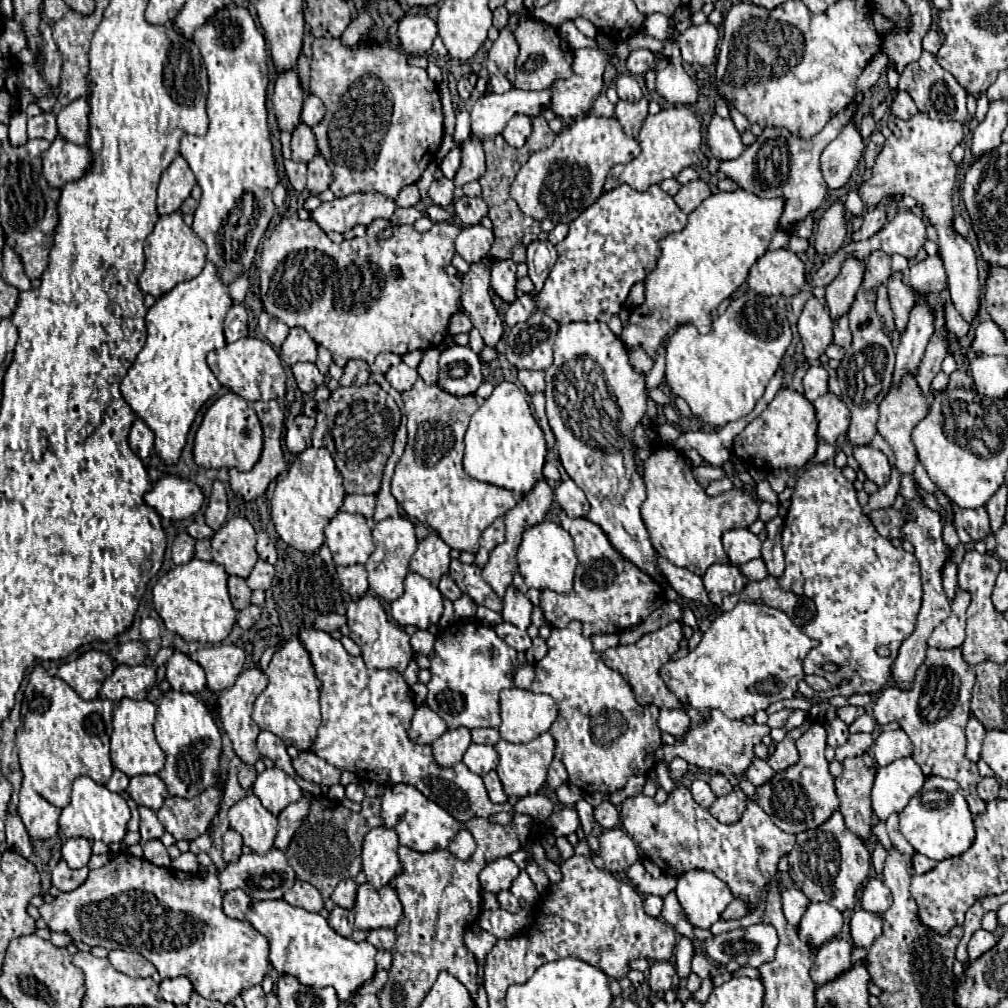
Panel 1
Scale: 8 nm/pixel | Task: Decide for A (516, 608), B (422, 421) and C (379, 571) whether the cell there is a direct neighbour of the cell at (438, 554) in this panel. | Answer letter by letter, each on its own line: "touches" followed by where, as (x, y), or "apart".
A: apart
B: touches (442, 539)
C: touches (412, 556)

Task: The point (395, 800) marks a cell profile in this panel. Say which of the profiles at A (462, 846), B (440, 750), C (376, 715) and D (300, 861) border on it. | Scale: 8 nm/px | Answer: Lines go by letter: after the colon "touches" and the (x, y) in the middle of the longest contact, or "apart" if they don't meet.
A: touches (453, 837)
B: apart
C: touches (428, 799)
D: touches (381, 811)

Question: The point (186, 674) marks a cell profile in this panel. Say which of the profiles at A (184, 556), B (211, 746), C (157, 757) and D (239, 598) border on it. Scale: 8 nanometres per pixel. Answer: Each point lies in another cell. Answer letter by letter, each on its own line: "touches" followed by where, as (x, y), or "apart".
A: apart
B: touches (184, 691)
C: apart
D: apart

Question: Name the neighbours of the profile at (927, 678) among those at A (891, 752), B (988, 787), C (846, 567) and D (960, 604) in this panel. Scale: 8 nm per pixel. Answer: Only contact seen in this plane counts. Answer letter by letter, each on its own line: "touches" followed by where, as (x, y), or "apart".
A: touches (910, 740)
B: touches (977, 789)
C: touches (882, 688)
D: touches (943, 648)

